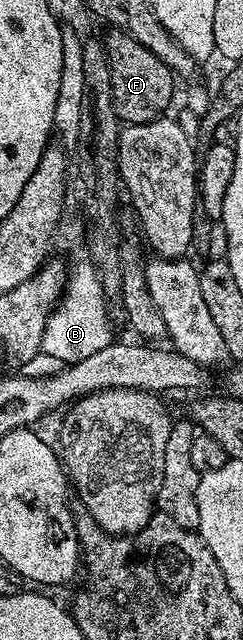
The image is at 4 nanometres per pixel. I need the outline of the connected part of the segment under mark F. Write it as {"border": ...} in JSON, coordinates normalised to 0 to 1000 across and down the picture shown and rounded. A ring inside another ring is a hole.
{"border":[[[477,53],[461,64],[440,64],[436,73],[461,106],[465,166],[490,186],[514,195],[663,186],[708,156],[712,111],[650,84],[617,84],[601,72],[531,56]]]}

